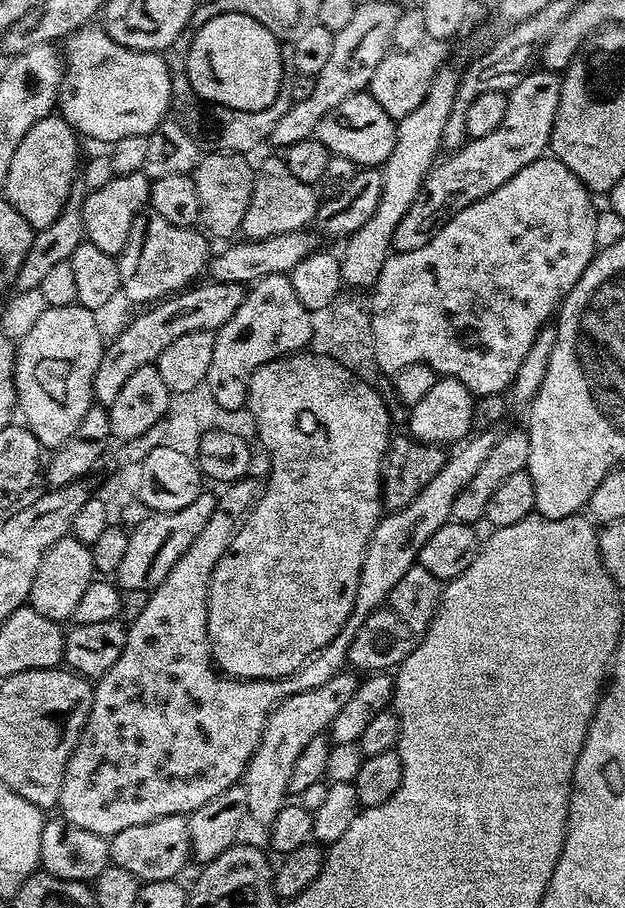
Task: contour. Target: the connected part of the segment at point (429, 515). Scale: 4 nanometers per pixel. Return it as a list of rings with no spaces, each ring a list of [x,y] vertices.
[[[484,430],[481,436],[475,436],[461,443],[455,449],[457,452],[445,459],[442,470],[438,470],[438,474],[426,482],[424,489],[407,506],[381,515],[364,555],[351,614],[340,628],[340,633],[320,649],[315,658],[309,659],[300,671],[290,676],[275,680],[242,681],[217,671],[208,643],[208,609],[202,584],[196,580],[190,581],[184,601],[180,601],[173,581],[163,580],[147,597],[149,600],[137,614],[136,621],[130,624],[126,646],[118,662],[114,662],[103,678],[95,681],[92,709],[88,721],[84,723],[84,733],[80,735],[80,741],[72,751],[64,771],[59,815],[82,830],[111,838],[122,830],[130,830],[130,826],[149,824],[163,816],[190,814],[198,806],[210,802],[210,798],[222,794],[222,790],[241,783],[250,758],[260,745],[264,723],[268,721],[273,706],[285,696],[317,688],[345,667],[350,642],[354,642],[354,634],[358,634],[362,622],[366,622],[366,618],[390,594],[390,590],[398,586],[402,574],[406,574],[406,570],[419,561],[422,546],[426,546],[430,534],[449,523],[454,498],[458,498],[458,494],[462,494],[462,490],[468,487],[470,478],[478,474],[478,466],[486,462],[486,454],[494,450],[497,437],[495,431]]]

